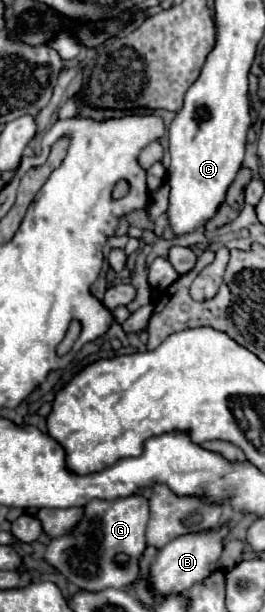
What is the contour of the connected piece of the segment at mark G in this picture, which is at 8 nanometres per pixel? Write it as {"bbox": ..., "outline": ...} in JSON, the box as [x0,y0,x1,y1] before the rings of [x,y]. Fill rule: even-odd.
{"bbox":[45,495,149,591],"outline":[[[131,495],[115,501],[105,499],[93,499],[85,505],[85,515],[77,523],[77,527],[59,537],[53,539],[47,547],[45,559],[59,569],[67,581],[77,585],[79,589],[87,591],[101,591],[107,587],[117,589],[129,589],[131,583],[137,577],[137,561],[147,545],[145,541],[145,525],[149,519],[149,507],[147,499],[141,495]],[[125,553],[129,555],[129,565],[119,567],[115,563],[115,555]]]}

